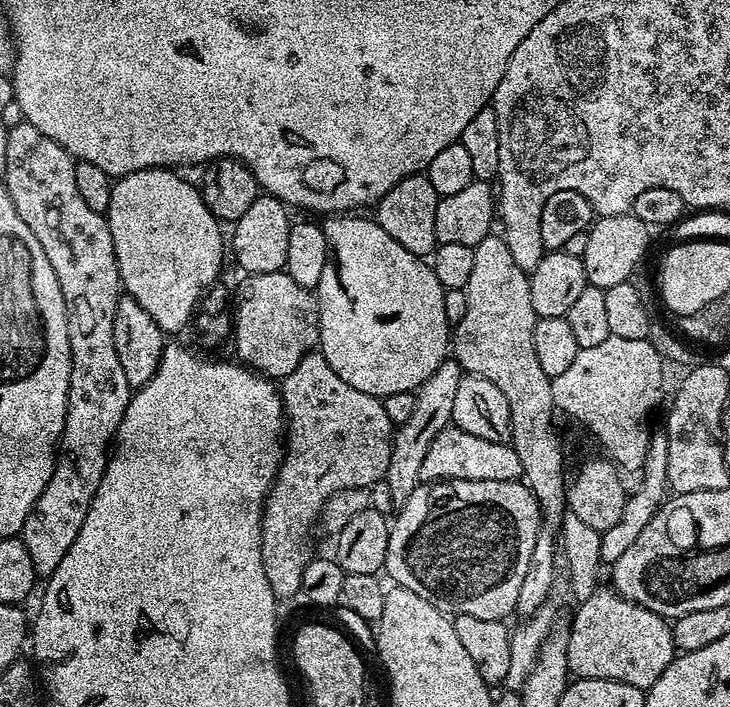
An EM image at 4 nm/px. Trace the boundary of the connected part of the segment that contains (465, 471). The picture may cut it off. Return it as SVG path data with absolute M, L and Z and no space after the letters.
M449 426L443 428L430 442L430 450L426 450L426 458L422 458L421 481L439 482L441 480L481 480L482 482L502 482L503 480L520 480L523 477L522 462L518 462L518 454L511 443L489 442L487 438L478 438L475 434L466 434L466 430Z

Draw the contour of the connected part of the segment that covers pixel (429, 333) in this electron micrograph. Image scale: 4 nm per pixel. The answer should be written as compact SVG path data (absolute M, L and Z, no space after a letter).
M332 214L323 221L328 257L326 270L314 290L320 306L318 350L330 362L330 370L350 382L362 394L385 397L415 392L438 370L450 352L450 325L446 318L446 289L438 282L427 259L410 254L406 246L394 242L375 219L363 220L360 214Z

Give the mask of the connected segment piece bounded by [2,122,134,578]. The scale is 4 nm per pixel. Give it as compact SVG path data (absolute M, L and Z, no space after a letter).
M13 123L8 129L6 174L2 178L2 186L10 194L14 210L18 210L18 218L30 226L34 238L42 242L42 250L46 250L50 266L54 266L58 286L62 286L62 298L66 302L72 359L66 422L60 435L54 474L50 482L46 482L46 490L42 490L38 502L34 502L34 510L30 510L22 533L26 554L30 554L30 562L34 562L37 577L47 578L54 574L54 570L58 570L62 558L66 558L66 550L70 550L74 538L78 538L82 522L86 522L86 510L90 510L90 502L94 502L94 494L102 482L116 431L134 389L126 382L126 373L118 363L118 350L114 350L114 310L118 310L122 285L114 254L114 238L110 238L110 226L105 213L90 210L90 206L86 206L86 201L78 195L78 185L74 182L76 161L71 154L58 146L54 138L46 138L38 126L19 123Z

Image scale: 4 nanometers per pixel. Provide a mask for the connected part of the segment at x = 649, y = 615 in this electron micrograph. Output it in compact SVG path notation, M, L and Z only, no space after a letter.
M611 586L597 587L596 591L579 601L580 609L570 619L570 646L568 647L568 671L573 677L589 680L602 678L614 682L626 682L626 686L634 686L647 690L662 678L662 670L675 660L678 649L672 637L672 624L654 610L646 610L646 606L638 606L625 596L616 593Z

